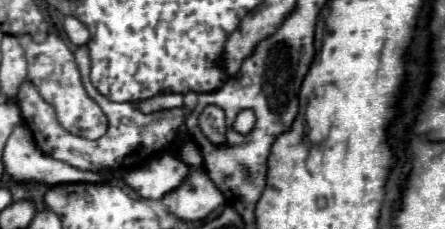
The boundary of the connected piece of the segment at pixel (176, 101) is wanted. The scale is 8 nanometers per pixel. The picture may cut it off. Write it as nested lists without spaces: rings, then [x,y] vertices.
[[[162,94],[162,96],[154,96],[148,98],[144,102],[138,102],[136,106],[140,106],[140,110],[144,112],[152,112],[152,110],[170,110],[170,108],[182,108],[182,94]]]

